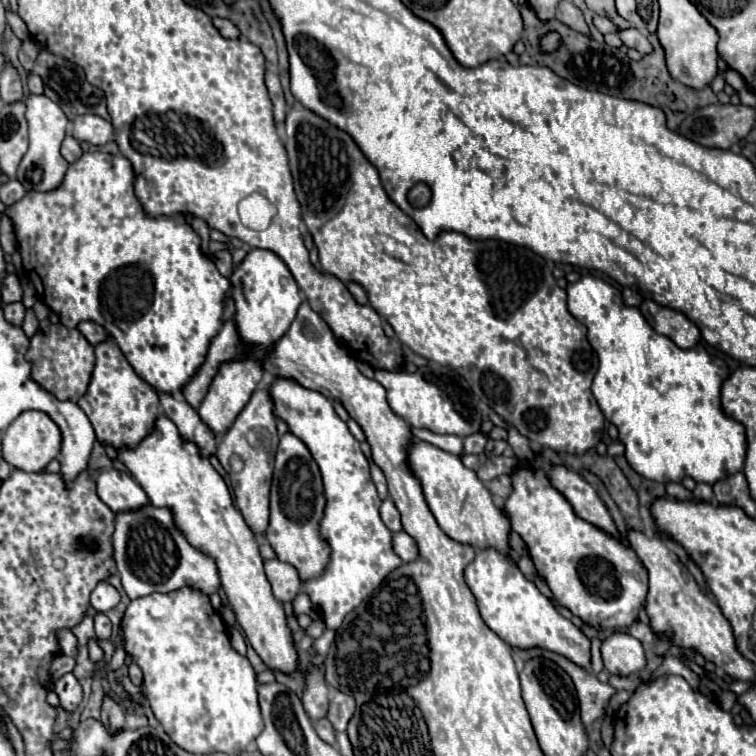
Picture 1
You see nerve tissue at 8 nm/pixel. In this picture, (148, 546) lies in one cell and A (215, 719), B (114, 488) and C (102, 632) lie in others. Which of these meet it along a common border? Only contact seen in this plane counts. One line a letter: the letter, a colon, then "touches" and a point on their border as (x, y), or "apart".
A: touches (171, 591)
B: touches (132, 509)
C: apart

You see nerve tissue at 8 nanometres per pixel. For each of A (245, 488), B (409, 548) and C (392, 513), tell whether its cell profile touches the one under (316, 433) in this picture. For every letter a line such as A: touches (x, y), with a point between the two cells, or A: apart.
A: touches (272, 401)
B: touches (395, 551)
C: touches (382, 520)

